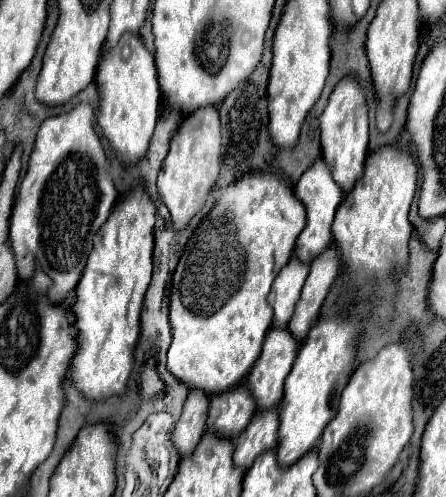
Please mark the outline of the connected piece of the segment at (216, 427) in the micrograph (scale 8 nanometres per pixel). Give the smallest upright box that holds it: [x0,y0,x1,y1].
[208,386,256,438]

